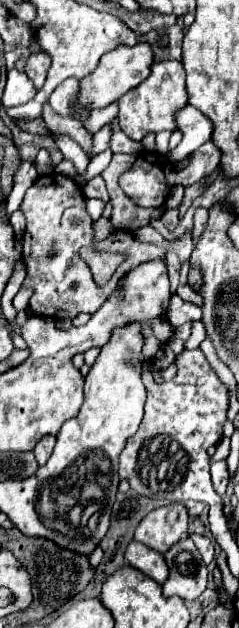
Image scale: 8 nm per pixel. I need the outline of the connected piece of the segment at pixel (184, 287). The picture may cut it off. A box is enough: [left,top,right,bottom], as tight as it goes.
[176,260,194,302]

